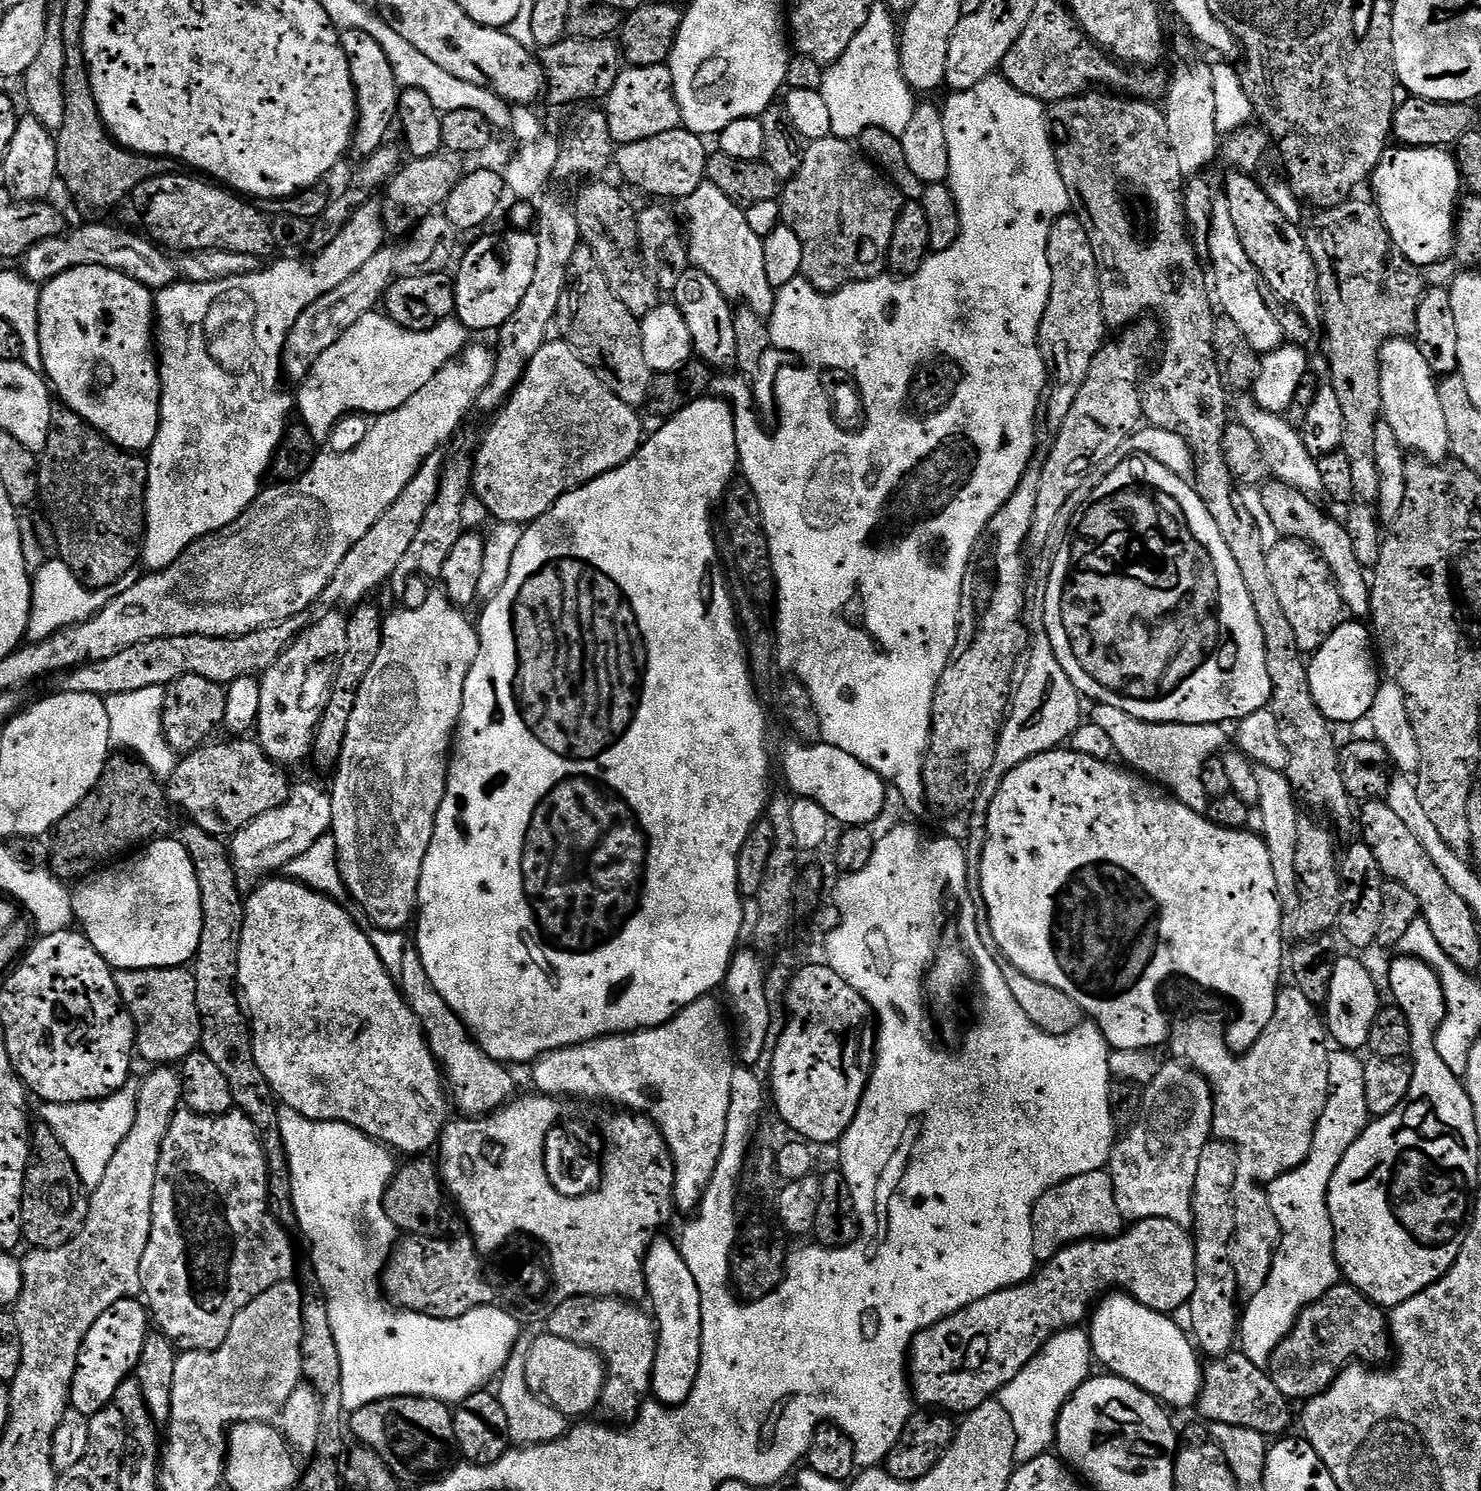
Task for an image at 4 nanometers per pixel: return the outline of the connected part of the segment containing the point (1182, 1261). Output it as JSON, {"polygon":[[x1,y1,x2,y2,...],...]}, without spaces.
{"polygon":[[1166,1218,1135,1221,1119,1236,1106,1240,1079,1240,1076,1244,1068,1244,1047,1261,1027,1284,1016,1284,1013,1288,990,1294,958,1310,953,1316,939,1320,912,1339,908,1371,915,1403,948,1414,970,1413,1014,1382,1036,1353,1042,1351,1049,1338,1066,1328,1083,1325,1102,1294,1109,1290,1123,1290,1155,1312,1176,1314,1191,1300,1195,1285,1196,1241,1193,1233]]}

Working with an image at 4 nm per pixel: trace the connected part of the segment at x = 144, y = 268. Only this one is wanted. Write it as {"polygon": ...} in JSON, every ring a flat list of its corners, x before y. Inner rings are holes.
{"polygon":[[84,224,73,232,72,229,65,230,60,236,38,242,31,250,24,253,22,275,33,284,43,286,66,270,74,270,78,266,102,266,118,274,126,274,126,278,134,278,134,282,150,290,168,288,177,283,177,261,171,260,168,257,171,255,151,239,143,239,130,232,111,228,108,224]]}

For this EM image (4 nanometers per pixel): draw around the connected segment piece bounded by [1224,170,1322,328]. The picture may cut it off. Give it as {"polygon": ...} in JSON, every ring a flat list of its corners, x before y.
{"polygon":[[1239,170,1229,173,1224,199,1230,206,1230,216,1250,262,1254,263,1263,283,1273,295,1295,309,1313,328,1317,327,1322,320,1320,283,1305,233,1287,220,1283,210,1254,180,1253,175]]}

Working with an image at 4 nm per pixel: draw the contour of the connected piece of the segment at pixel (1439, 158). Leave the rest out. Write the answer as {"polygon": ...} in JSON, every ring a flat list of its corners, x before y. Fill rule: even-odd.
{"polygon":[[1389,147,1382,154,1378,166,1372,171,1370,185,1376,191,1374,203,1380,210,1380,217,1398,250,1411,264,1427,270,1431,264,1440,264,1454,252,1456,239,1456,210,1462,196,1462,177,1456,165,1455,155,1444,148]]}

